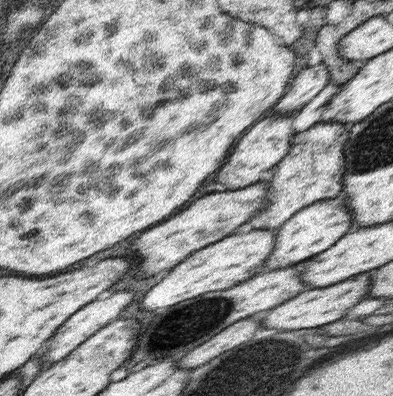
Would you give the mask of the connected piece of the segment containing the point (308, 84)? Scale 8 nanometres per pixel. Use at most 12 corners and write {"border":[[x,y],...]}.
{"border":[[324,62],[301,69],[272,113],[298,113],[329,82]]}

